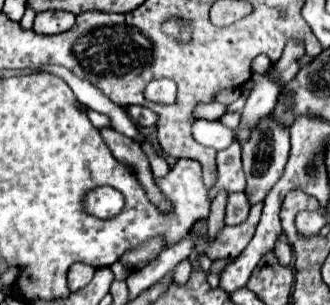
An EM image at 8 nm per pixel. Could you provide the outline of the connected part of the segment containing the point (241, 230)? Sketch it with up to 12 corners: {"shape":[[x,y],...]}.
{"shape":[[262,206],[240,226],[224,226],[214,240],[196,238],[194,250],[212,260],[238,256],[254,236]]}

